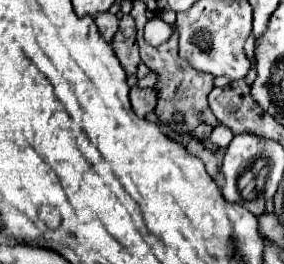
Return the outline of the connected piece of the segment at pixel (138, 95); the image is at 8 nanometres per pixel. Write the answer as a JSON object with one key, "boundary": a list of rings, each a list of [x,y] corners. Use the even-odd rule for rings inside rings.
{"boundary":[[[138,85],[130,89],[130,103],[138,117],[146,117],[148,113],[152,113],[156,107],[156,101],[158,101],[158,93],[154,89],[142,89]]]}

